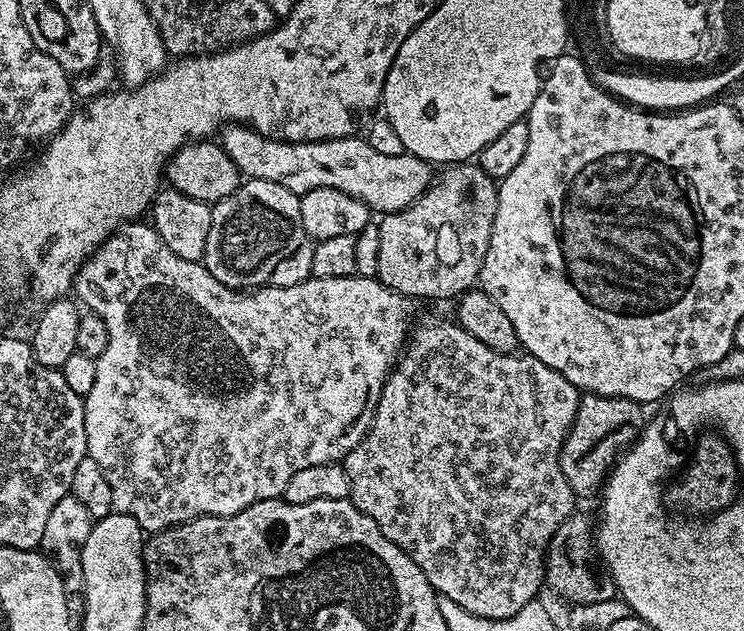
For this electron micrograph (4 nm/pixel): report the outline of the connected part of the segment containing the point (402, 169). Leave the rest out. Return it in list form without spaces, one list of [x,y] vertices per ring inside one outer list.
[[[228,126],[223,129],[218,143],[230,162],[238,166],[241,177],[278,182],[278,186],[286,186],[286,190],[297,194],[315,188],[342,190],[342,194],[361,200],[373,213],[387,214],[409,208],[434,180],[433,165],[427,160],[419,160],[407,152],[378,154],[378,150],[359,135],[337,140],[286,142],[272,140],[247,126]]]

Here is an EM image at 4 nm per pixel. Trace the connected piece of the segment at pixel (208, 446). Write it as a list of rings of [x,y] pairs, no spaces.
[[[129,222],[120,225],[96,249],[94,255],[88,257],[82,267],[76,271],[74,296],[87,311],[98,314],[98,318],[102,318],[106,322],[106,334],[108,335],[106,338],[106,350],[102,350],[102,354],[95,361],[94,386],[91,387],[90,394],[86,394],[83,397],[84,413],[86,414],[87,459],[98,462],[98,470],[102,470],[106,482],[110,482],[113,509],[126,514],[130,518],[134,518],[134,522],[138,522],[138,526],[143,528],[145,533],[148,534],[164,532],[168,528],[177,528],[178,525],[196,520],[199,516],[233,516],[242,510],[246,510],[246,506],[254,506],[254,502],[283,497],[286,490],[286,482],[290,482],[290,478],[294,478],[294,474],[298,474],[298,470],[306,470],[306,466],[322,466],[323,464],[335,464],[343,461],[344,457],[350,454],[350,450],[354,450],[354,446],[358,446],[358,442],[362,442],[362,438],[372,426],[372,413],[375,412],[376,404],[380,400],[380,392],[384,389],[384,383],[388,381],[388,375],[392,373],[392,369],[396,366],[396,361],[400,359],[406,347],[406,337],[410,332],[408,315],[412,312],[413,304],[411,299],[399,296],[396,292],[391,292],[376,276],[354,275],[346,278],[318,278],[317,276],[312,276],[303,280],[301,284],[295,284],[294,286],[233,290],[222,286],[222,282],[218,282],[218,278],[214,278],[210,274],[210,270],[204,268],[201,261],[178,258],[178,254],[174,254],[174,250],[170,250],[170,246],[166,246],[166,242],[162,242],[162,238],[157,234],[156,229],[148,222]]]

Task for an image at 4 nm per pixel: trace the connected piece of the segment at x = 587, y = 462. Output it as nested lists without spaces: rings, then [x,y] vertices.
[[[581,395],[578,414],[560,451],[562,474],[566,474],[566,482],[570,482],[576,497],[595,497],[601,491],[614,461],[639,437],[646,423],[644,412],[641,404],[626,398]]]

